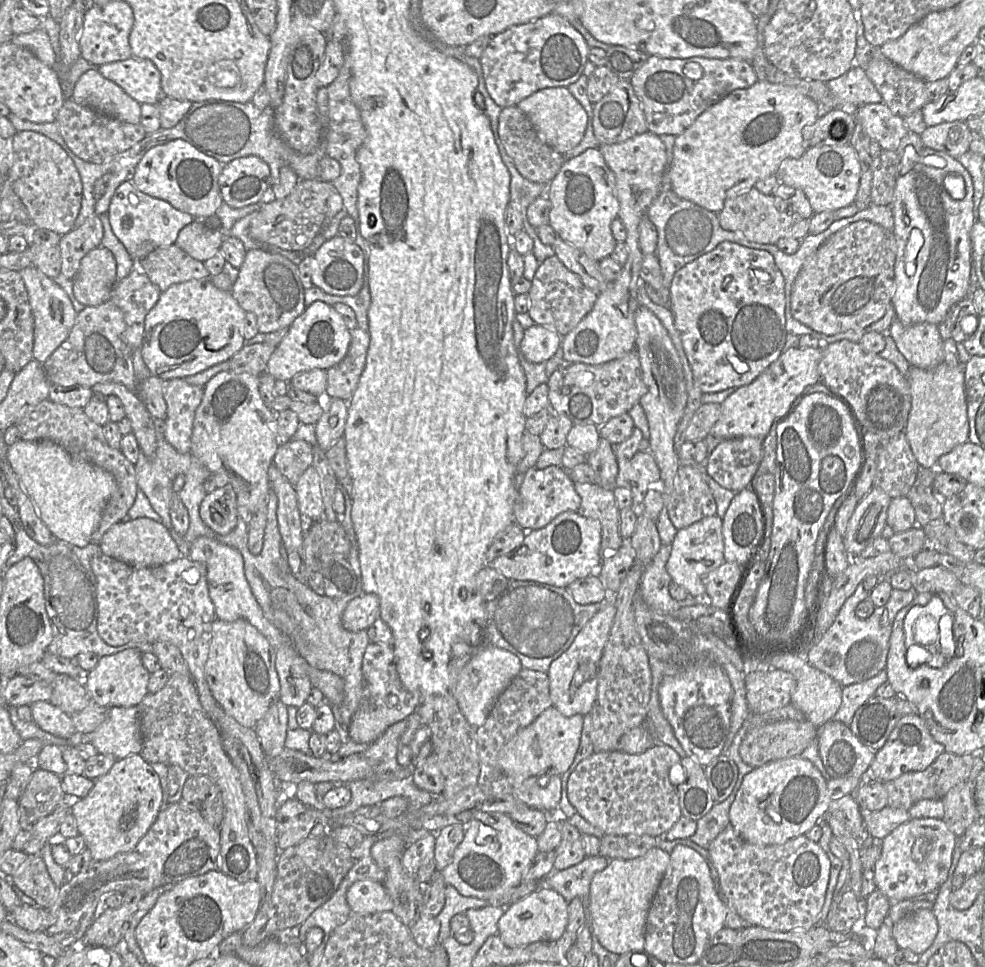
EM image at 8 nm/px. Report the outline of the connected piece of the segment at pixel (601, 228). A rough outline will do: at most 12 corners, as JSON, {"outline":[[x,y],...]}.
{"outline":[[598,148],[547,186],[557,236],[598,262],[617,241],[614,173]]}

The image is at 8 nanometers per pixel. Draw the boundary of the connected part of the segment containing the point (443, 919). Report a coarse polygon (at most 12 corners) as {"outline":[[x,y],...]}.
{"outline":[[448,884],[440,922],[438,942],[451,934],[452,917],[469,909],[480,909],[489,902],[464,896]]}

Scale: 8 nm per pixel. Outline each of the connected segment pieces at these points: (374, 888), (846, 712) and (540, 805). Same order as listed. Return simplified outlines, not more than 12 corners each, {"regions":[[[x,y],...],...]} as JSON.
{"regions":[[[354,882],[346,899],[352,913],[393,909],[384,885]],[[884,669],[844,686],[833,720],[849,726],[858,708],[887,681]],[[560,775],[540,786],[530,777],[514,787],[513,796],[545,813],[557,811]]]}

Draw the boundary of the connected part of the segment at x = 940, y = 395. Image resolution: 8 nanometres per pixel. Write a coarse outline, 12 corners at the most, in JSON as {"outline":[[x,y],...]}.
{"outline":[[910,366],[919,466],[968,441],[965,367]]}

